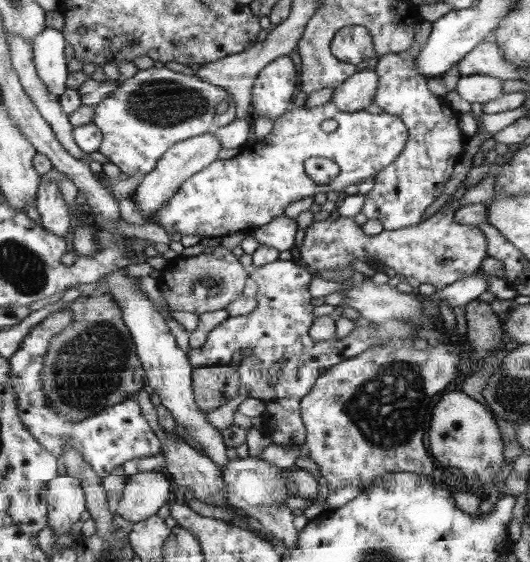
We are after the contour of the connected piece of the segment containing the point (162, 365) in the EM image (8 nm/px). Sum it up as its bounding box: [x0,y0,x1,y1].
[99,268,229,467]

